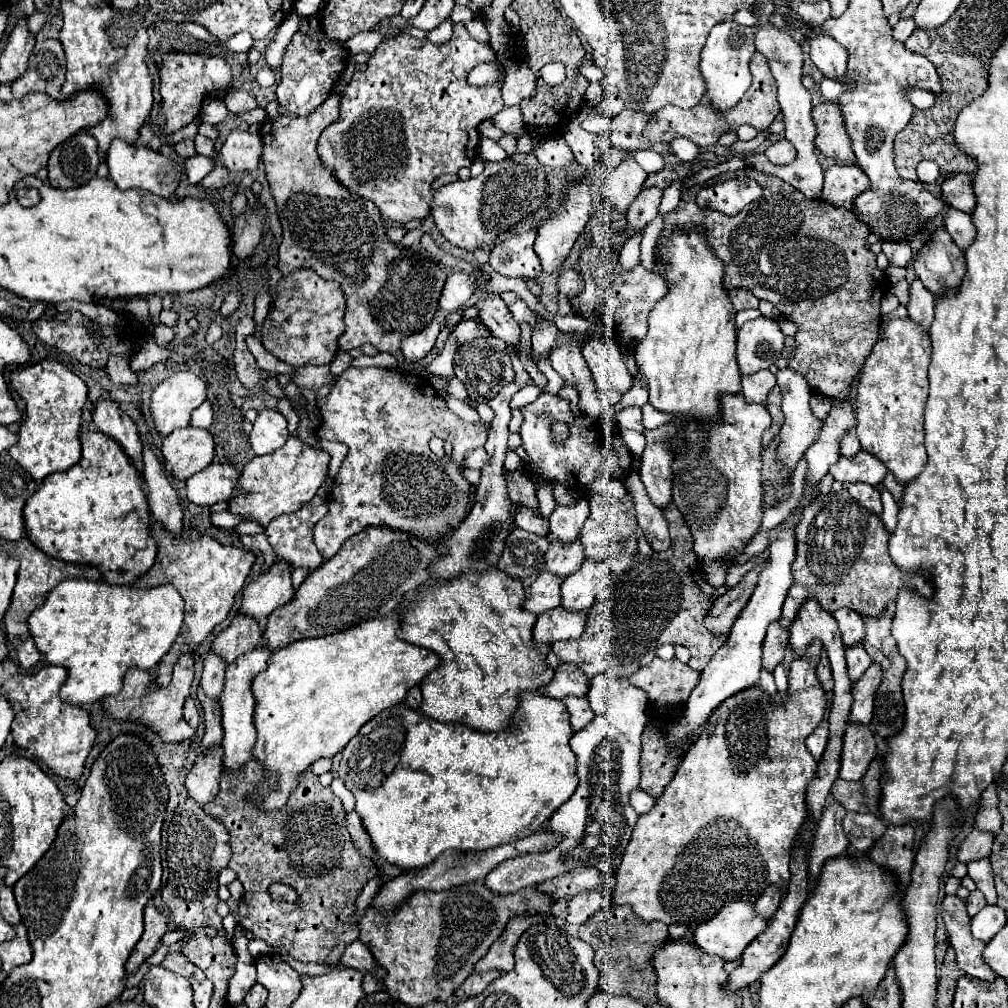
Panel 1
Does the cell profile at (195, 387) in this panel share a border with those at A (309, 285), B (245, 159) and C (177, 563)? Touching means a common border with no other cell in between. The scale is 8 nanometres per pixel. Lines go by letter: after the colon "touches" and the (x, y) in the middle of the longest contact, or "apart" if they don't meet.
A: apart
B: apart
C: apart

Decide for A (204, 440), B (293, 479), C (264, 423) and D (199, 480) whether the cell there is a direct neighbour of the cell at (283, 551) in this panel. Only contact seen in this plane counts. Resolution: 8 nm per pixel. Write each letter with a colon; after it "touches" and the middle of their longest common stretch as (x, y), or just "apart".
A: apart
B: touches (291, 512)
C: apart
D: apart

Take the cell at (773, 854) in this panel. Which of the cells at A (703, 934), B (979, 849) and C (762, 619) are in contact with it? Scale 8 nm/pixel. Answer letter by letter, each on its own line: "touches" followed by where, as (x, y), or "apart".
A: touches (721, 908)
B: apart
C: touches (730, 696)

